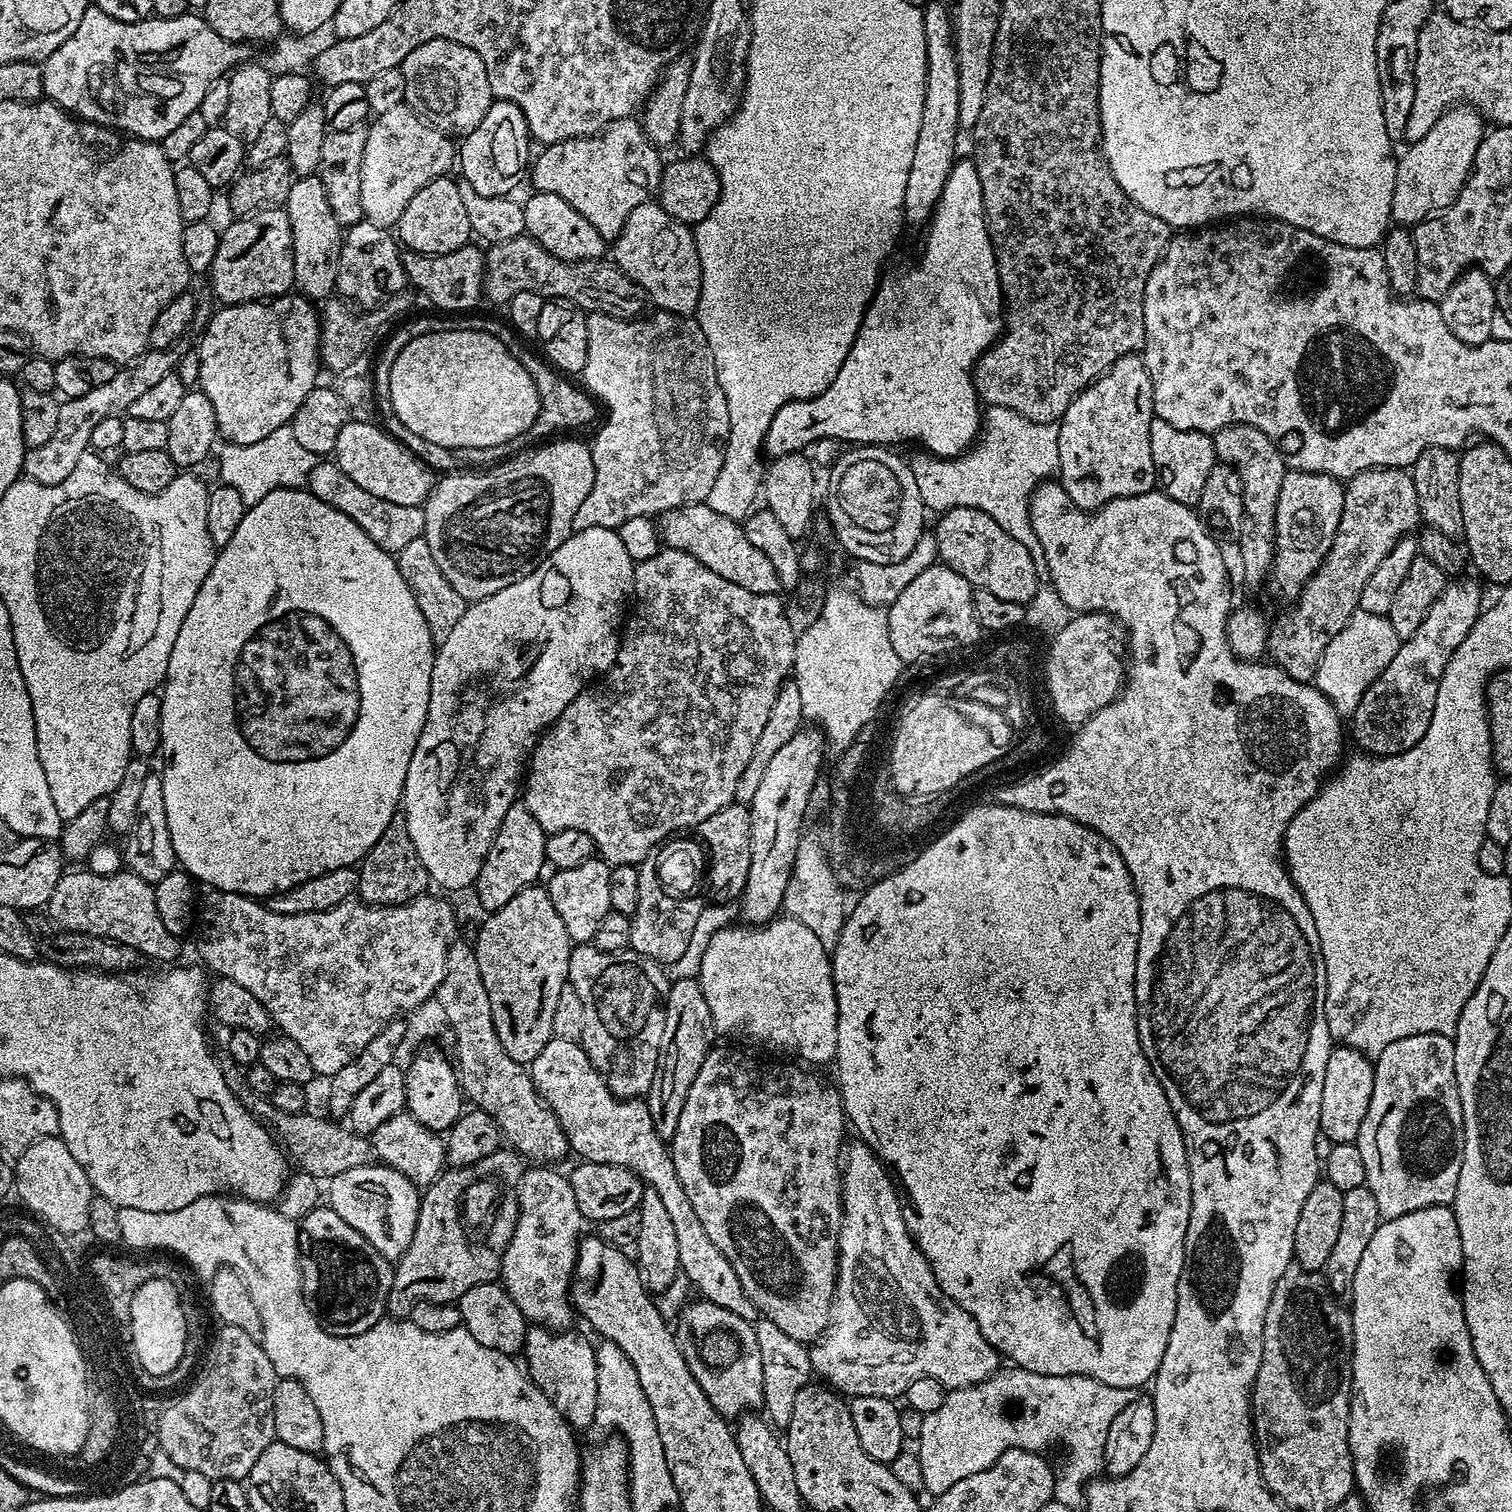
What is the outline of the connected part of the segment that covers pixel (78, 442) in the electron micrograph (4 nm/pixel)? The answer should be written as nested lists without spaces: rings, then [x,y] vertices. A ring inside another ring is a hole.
[[[149,350],[131,366],[117,367],[114,378],[110,378],[110,382],[105,382],[103,386],[97,386],[94,390],[90,390],[90,394],[65,399],[58,410],[58,430],[54,434],[54,438],[50,438],[50,442],[46,442],[42,446],[28,448],[25,451],[23,475],[39,484],[57,484],[62,482],[62,478],[68,477],[74,470],[74,466],[78,466],[78,458],[82,458],[82,454],[89,451],[90,434],[94,434],[94,426],[98,426],[98,422],[103,422],[105,418],[110,418],[111,416],[123,417],[127,414],[130,410],[130,405],[145,390],[152,389],[160,379],[173,375],[177,371],[177,361],[178,356],[175,351]]]

